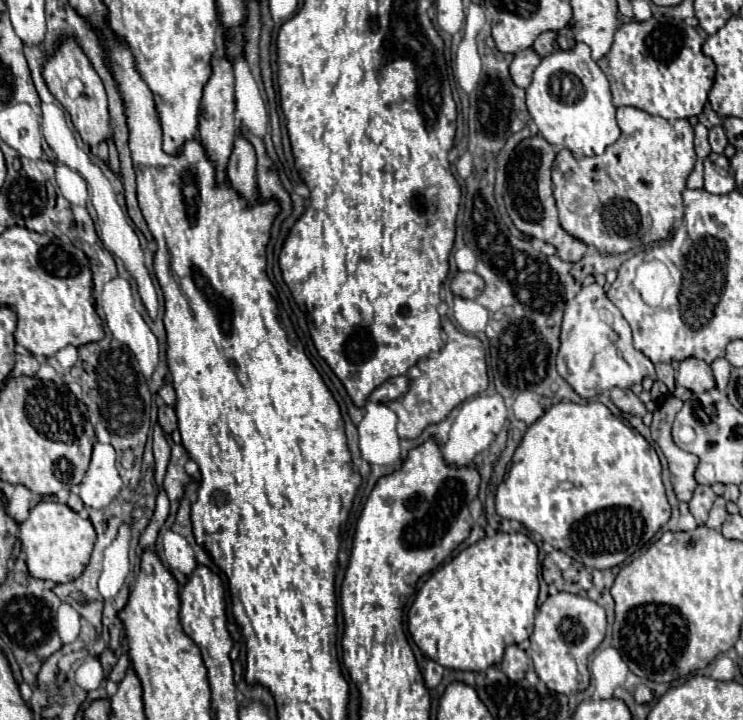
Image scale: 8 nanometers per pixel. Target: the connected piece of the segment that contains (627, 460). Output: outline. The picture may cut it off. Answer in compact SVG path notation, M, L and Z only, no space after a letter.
M589 401L583 405L577 403L555 403L551 405L545 415L541 419L537 419L523 435L523 441L519 443L511 467L505 473L505 479L499 483L497 493L495 493L495 507L497 507L497 515L505 517L505 519L513 519L523 523L529 531L535 531L543 537L543 541L547 541L549 545L553 545L555 549L571 555L575 561L583 563L589 569L611 569L621 565L627 557L631 557L635 551L639 551L641 547L645 547L653 535L669 521L671 517L671 505L667 503L665 497L665 487L661 481L661 463L659 457L655 453L655 449L645 441L645 437L641 433L637 433L625 419L615 417L603 403L599 401Z

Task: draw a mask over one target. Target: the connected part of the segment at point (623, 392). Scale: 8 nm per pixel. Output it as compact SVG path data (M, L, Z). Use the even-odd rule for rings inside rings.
M613 387L611 389L611 401L615 403L617 409L621 409L627 415L643 417L647 413L645 405L641 403L641 399L631 389L617 389L617 387Z

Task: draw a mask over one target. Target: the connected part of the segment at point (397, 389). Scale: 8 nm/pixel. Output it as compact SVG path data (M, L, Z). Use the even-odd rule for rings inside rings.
M393 377L389 381L385 381L383 385L379 385L371 395L369 399L371 401L379 401L379 403L387 403L387 401L393 401L397 397L401 397L409 387L409 379L407 377Z

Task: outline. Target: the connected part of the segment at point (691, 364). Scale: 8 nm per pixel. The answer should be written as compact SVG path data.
M683 359L677 371L677 383L691 391L709 391L715 387L711 367L701 359Z

